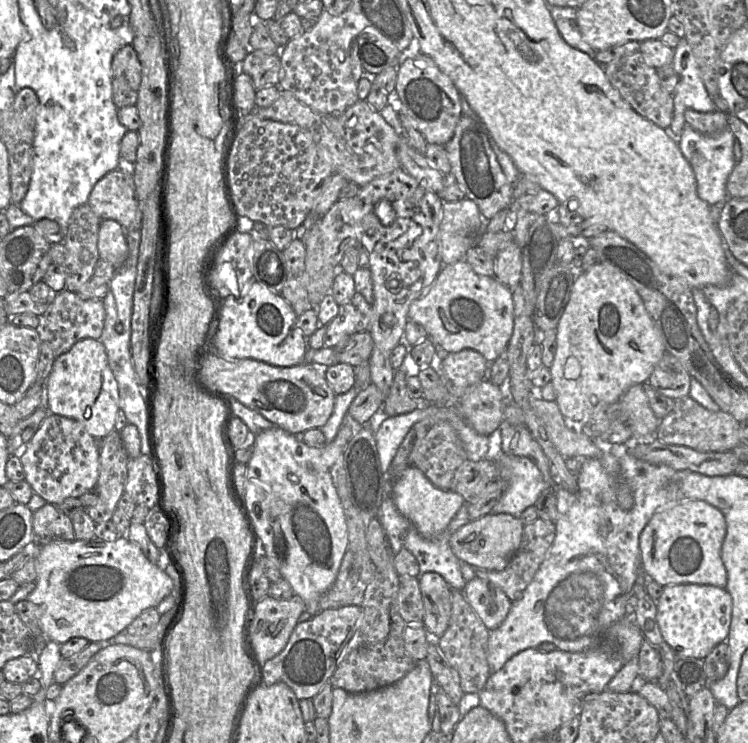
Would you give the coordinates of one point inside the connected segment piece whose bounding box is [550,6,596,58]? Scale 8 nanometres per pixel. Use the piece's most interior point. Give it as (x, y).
(565, 18)

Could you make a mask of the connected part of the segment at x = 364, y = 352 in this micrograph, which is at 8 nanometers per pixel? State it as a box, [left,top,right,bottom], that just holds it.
[333,331,373,367]

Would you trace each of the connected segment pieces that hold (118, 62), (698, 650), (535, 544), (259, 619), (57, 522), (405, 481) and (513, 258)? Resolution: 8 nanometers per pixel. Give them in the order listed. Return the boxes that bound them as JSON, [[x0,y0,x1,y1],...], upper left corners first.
[[112,45,142,107],[657,583,732,657],[475,518,556,602],[247,594,306,665],[32,503,76,547],[391,466,464,538],[494,243,522,288]]

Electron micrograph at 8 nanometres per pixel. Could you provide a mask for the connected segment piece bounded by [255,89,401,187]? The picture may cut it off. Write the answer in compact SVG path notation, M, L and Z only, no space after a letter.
M280 89L278 99L270 107L256 108L255 113L262 119L297 125L312 132L316 142L329 153L335 173L359 187L400 167L396 150L401 135L367 101L358 100L341 114L320 114Z

